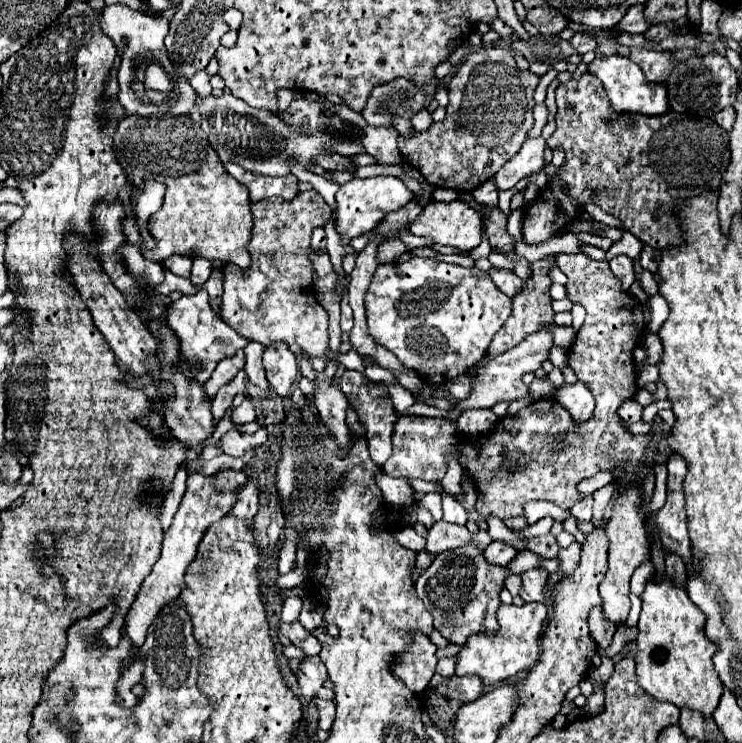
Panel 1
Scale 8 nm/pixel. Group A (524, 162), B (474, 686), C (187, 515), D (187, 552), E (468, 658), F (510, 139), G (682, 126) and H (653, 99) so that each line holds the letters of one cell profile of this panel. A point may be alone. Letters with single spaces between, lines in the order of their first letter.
A
B
C D
E
F
G
H

